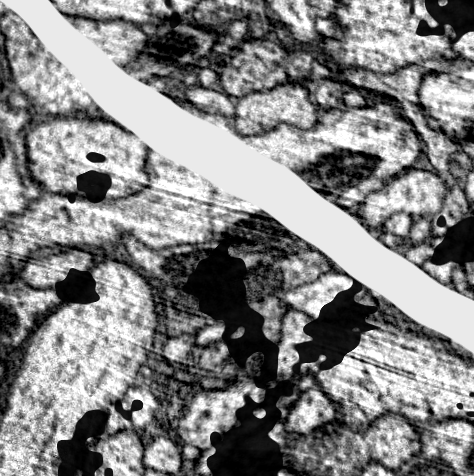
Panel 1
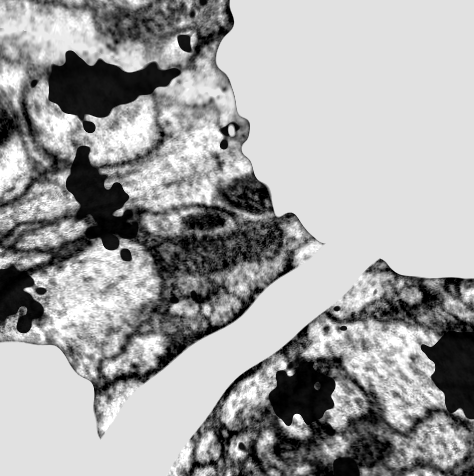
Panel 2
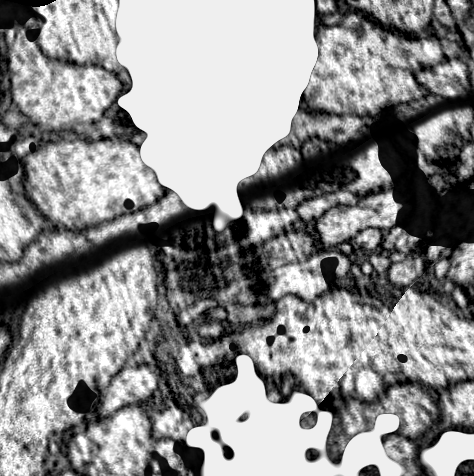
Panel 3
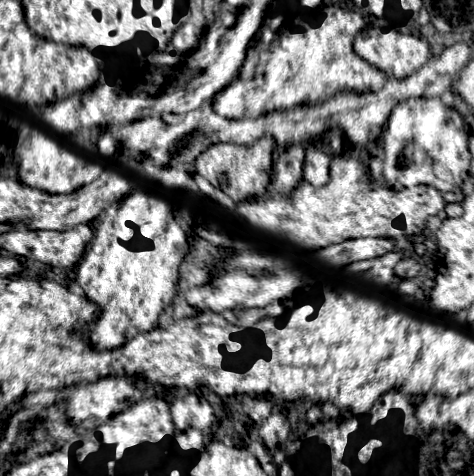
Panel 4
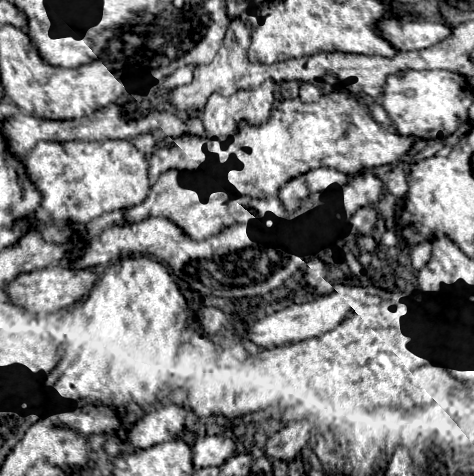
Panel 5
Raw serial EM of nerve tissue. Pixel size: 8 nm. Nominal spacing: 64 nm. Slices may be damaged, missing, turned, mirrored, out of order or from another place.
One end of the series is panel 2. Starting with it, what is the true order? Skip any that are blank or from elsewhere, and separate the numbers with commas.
2, 1, 3, 5, 4

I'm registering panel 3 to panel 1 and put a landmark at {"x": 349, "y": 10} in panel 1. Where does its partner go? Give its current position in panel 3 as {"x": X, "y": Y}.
{"x": 332, "y": 40}

